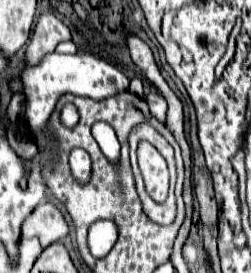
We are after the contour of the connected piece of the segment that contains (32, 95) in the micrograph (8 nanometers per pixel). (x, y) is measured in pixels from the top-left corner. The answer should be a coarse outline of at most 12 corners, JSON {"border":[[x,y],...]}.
{"border":[[92,54],[44,56],[22,66],[26,124],[52,136],[60,96],[92,100],[128,90],[128,78]]}

